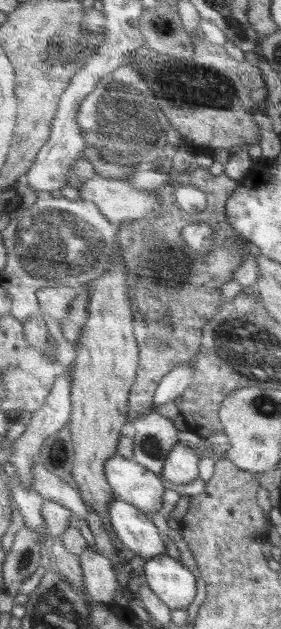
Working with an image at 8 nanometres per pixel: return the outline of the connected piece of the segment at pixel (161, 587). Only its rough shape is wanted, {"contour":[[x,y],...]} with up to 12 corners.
{"contour":[[167,554],[144,564],[149,588],[171,609],[187,609],[196,579]]}

